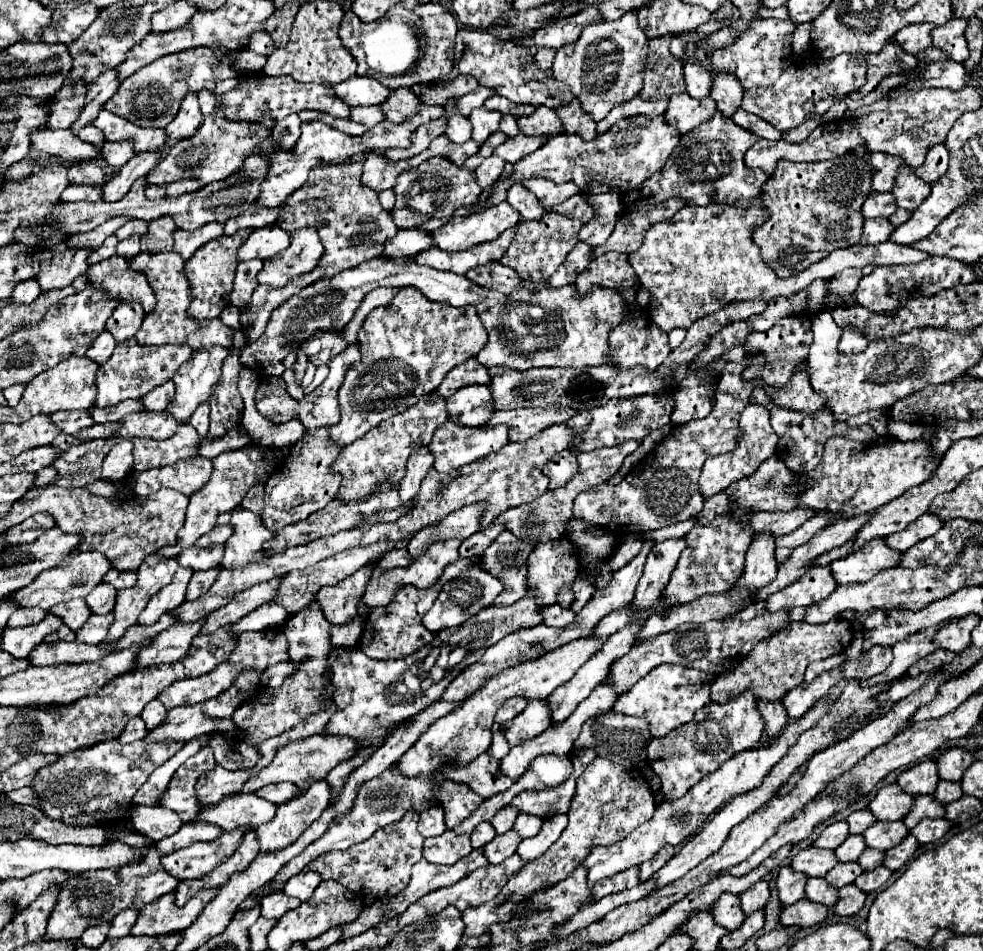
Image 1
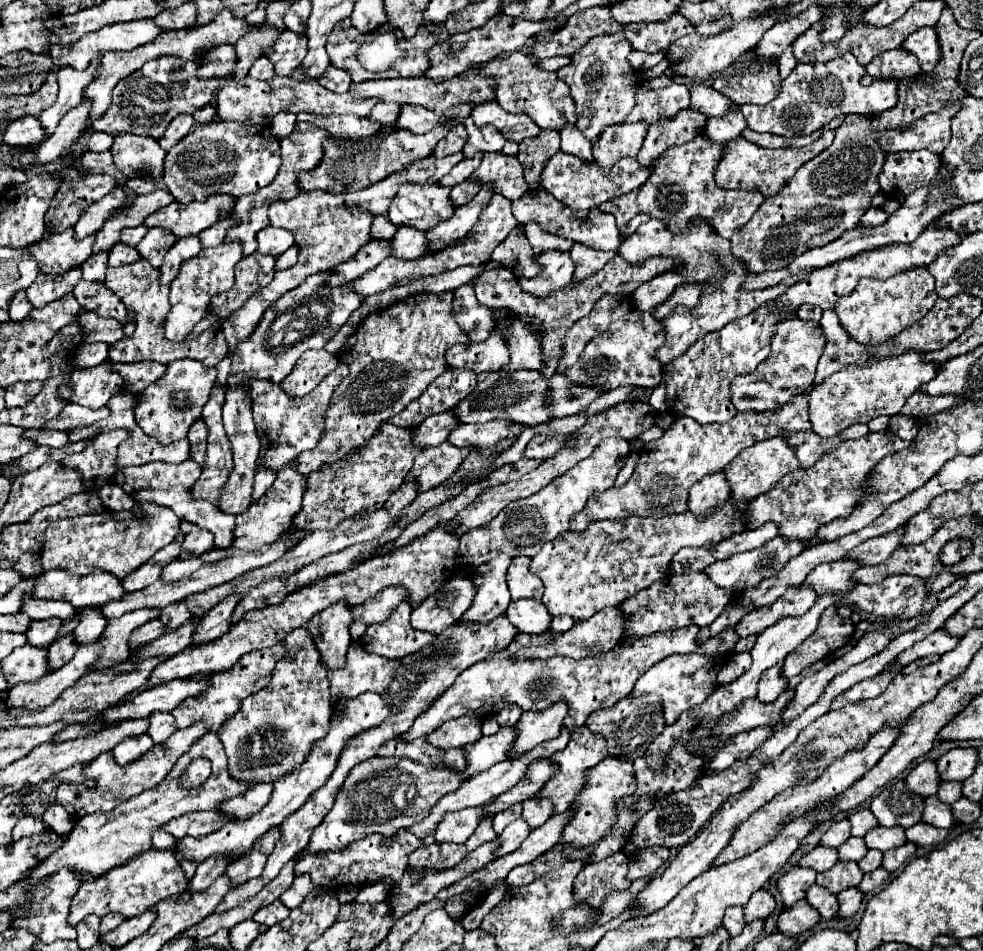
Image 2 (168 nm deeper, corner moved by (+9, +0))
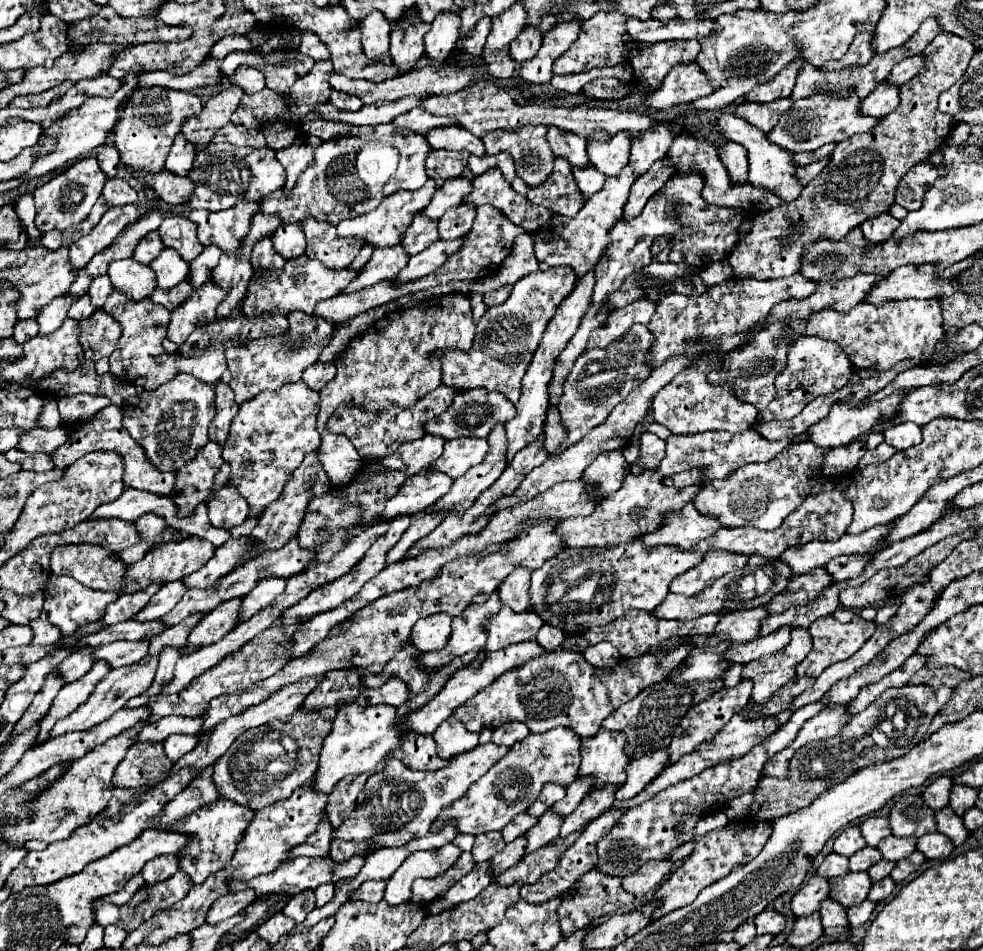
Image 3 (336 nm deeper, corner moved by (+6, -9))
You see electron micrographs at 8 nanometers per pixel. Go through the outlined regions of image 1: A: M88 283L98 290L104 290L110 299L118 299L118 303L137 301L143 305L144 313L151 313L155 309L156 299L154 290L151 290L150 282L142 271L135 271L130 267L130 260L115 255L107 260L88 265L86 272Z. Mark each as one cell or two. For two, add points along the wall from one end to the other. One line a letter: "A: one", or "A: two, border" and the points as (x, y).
A: one

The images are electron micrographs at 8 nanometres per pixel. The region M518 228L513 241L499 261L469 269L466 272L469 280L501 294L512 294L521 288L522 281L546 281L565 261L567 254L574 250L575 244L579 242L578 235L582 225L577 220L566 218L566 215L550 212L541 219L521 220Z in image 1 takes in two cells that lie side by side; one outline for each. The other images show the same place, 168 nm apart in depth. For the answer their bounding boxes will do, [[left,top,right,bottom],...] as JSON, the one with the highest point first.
[[499,212,582,283],[466,261,522,294]]

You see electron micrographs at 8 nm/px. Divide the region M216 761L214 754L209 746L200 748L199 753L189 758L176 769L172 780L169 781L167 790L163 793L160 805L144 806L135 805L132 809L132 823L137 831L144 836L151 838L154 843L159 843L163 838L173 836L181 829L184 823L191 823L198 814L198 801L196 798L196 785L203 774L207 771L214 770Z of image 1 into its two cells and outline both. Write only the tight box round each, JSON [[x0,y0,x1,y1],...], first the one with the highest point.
[[160,746,216,823],[132,805,183,843]]

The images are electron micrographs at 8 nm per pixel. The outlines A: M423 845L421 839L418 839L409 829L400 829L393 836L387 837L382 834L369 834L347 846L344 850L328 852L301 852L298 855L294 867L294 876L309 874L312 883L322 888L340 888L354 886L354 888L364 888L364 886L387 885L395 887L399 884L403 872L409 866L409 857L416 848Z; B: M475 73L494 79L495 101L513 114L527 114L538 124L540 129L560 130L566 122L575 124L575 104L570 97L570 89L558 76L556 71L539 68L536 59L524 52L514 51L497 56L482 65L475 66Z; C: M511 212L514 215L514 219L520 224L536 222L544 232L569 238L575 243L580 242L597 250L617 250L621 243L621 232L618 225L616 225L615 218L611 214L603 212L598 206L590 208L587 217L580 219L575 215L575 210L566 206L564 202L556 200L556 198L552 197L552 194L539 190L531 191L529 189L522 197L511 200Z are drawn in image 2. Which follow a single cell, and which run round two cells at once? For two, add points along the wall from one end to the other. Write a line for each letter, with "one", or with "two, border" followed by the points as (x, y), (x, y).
A: one
B: one
C: one

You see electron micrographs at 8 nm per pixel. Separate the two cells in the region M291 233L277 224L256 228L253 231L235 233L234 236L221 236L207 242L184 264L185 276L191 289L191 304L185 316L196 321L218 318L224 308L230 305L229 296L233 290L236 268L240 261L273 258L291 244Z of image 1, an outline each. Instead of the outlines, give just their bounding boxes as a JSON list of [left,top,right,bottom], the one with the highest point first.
[[238,224,291,261],[185,229,250,321]]

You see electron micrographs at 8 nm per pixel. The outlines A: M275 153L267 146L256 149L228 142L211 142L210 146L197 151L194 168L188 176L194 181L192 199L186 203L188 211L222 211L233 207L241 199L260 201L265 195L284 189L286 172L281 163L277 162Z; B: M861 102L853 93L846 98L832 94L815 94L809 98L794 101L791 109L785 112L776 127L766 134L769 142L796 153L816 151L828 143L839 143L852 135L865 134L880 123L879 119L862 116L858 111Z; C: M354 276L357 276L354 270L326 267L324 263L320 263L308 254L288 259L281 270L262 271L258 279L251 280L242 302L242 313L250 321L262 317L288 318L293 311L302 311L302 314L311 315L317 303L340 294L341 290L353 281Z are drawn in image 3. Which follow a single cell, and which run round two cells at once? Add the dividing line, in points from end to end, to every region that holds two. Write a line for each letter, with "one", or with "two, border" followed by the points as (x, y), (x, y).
A: one
B: one
C: one

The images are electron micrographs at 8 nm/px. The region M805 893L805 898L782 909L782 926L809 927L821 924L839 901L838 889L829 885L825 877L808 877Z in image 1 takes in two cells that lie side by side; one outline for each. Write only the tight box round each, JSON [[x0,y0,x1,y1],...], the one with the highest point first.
[[805,877,839,910],[780,898,831,927]]

